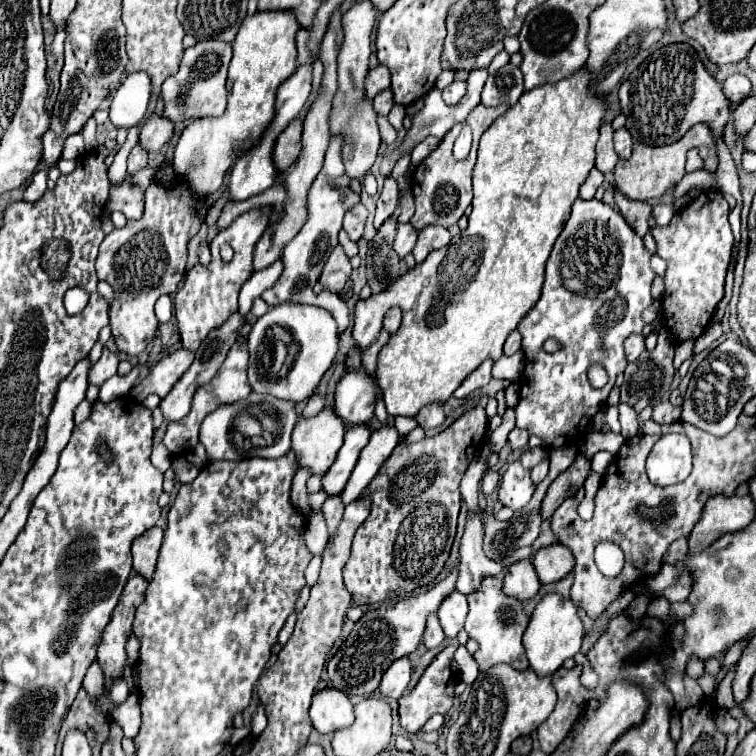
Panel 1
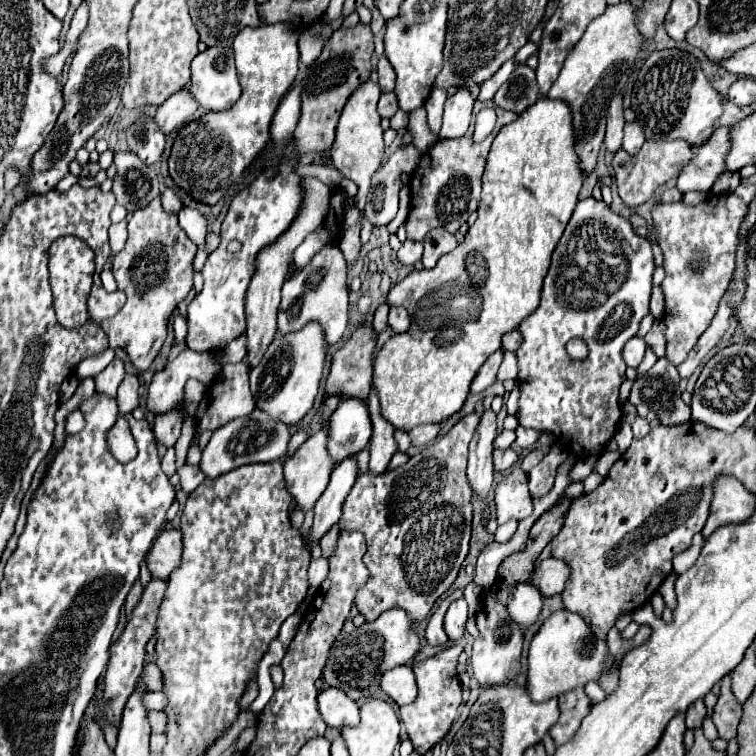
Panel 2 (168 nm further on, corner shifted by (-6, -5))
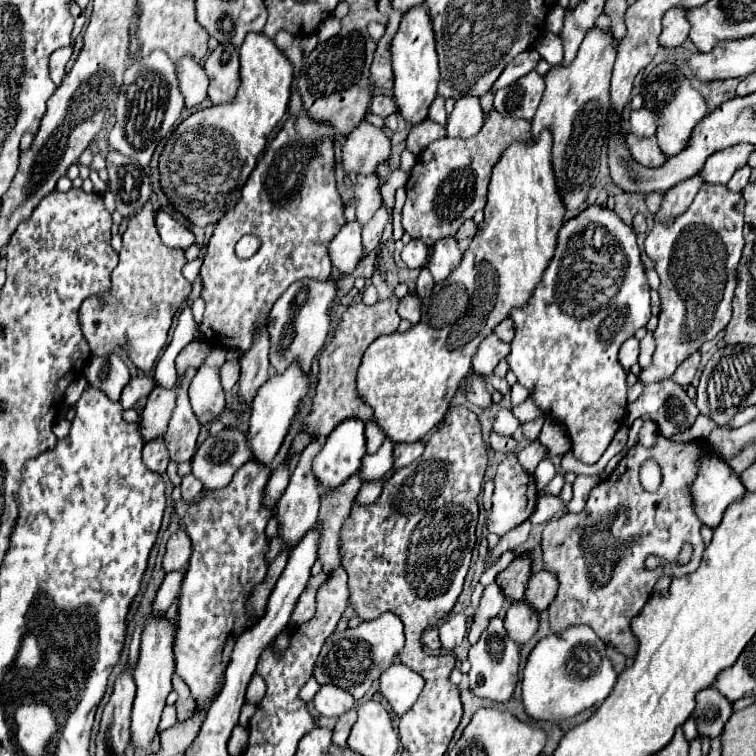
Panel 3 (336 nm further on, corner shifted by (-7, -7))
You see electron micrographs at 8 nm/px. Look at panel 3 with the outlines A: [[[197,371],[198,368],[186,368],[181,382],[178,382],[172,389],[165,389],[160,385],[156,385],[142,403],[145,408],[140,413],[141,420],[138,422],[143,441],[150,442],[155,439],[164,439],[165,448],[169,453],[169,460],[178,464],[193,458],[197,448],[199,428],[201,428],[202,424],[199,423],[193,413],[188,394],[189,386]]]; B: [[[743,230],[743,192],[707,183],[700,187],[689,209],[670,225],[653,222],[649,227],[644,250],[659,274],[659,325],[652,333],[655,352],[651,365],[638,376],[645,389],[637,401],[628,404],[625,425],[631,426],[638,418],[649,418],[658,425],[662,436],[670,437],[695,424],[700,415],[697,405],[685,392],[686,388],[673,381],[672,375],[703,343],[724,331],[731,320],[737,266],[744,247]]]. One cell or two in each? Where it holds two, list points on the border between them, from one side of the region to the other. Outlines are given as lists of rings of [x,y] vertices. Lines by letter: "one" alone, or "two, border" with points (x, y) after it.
A: two, border (178, 384), (174, 407), (163, 437)
B: two, border (671, 378), (656, 380), (644, 385)

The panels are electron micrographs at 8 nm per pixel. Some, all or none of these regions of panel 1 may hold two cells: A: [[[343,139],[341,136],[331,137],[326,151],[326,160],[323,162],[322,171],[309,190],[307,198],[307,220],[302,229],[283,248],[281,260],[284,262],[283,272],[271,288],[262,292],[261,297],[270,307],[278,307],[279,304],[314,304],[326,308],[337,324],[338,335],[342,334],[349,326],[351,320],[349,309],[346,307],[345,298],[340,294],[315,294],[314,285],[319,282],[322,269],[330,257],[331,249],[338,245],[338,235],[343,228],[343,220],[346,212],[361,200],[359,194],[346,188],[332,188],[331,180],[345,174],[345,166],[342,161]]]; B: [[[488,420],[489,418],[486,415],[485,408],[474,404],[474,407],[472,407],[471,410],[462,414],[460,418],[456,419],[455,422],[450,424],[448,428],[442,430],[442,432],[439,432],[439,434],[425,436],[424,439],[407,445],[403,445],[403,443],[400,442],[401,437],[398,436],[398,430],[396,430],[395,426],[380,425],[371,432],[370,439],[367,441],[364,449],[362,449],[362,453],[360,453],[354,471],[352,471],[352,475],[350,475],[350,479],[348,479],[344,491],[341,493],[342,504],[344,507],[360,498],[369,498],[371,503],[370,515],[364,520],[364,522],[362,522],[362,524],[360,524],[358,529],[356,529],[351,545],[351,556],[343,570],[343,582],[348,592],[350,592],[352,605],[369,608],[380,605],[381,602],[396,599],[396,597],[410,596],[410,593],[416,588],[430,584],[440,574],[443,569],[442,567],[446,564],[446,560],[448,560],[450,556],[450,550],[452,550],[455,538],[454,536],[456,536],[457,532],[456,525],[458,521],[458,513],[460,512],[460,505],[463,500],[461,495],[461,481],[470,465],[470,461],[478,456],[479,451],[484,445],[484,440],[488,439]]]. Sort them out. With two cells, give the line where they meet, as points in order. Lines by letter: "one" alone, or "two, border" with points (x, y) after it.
A: one
B: two, border (399, 441), (381, 464), (379, 470), (361, 491), (360, 497)

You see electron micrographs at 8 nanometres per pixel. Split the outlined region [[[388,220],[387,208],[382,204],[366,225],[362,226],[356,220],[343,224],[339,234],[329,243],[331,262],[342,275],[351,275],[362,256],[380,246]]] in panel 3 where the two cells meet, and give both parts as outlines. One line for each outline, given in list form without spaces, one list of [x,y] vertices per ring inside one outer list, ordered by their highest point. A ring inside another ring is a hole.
[[[382,204],[381,208],[375,212],[373,218],[371,218],[368,223],[362,226],[362,240],[361,244],[363,245],[363,256],[369,255],[375,247],[380,246],[381,235],[386,228],[388,223],[389,215],[385,204]]]
[[[355,221],[344,223],[339,234],[329,243],[329,256],[342,275],[351,275],[363,256],[362,225]]]

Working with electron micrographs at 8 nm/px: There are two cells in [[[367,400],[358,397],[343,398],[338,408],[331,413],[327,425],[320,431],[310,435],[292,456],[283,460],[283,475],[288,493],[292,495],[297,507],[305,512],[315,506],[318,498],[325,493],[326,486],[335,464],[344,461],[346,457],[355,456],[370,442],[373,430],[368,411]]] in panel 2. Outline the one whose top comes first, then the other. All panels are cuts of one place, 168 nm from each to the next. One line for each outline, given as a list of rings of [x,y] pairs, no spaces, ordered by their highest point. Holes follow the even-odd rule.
[[[348,397],[331,413],[328,451],[335,464],[355,456],[369,444],[373,426],[367,408],[367,400]]]
[[[328,425],[320,429],[320,431],[310,435],[304,440],[300,447],[295,449],[292,456],[288,456],[283,460],[283,475],[286,482],[288,493],[292,495],[297,507],[305,512],[315,506],[318,498],[325,493],[326,486],[330,482],[332,470],[335,462],[328,451],[329,428]]]

